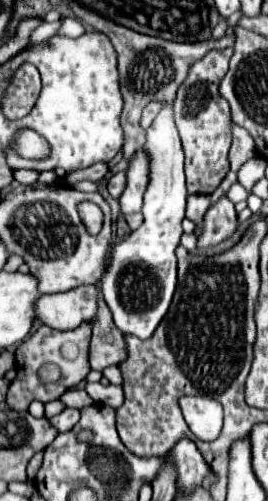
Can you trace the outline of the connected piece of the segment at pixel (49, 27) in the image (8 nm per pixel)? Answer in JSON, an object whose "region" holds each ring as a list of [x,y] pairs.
{"region":[[[63,18],[57,20],[57,22],[45,22],[45,24],[41,24],[41,26],[31,34],[29,44],[33,44],[33,42],[41,42],[41,40],[47,40],[49,36],[53,36],[53,34],[61,28],[61,22],[63,22]]]}

